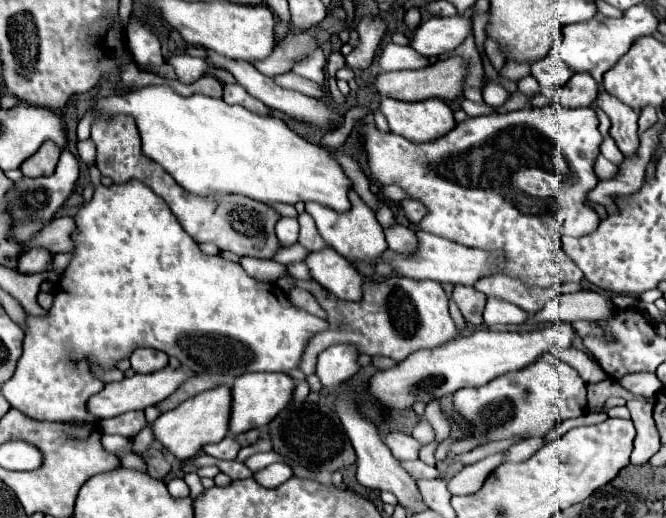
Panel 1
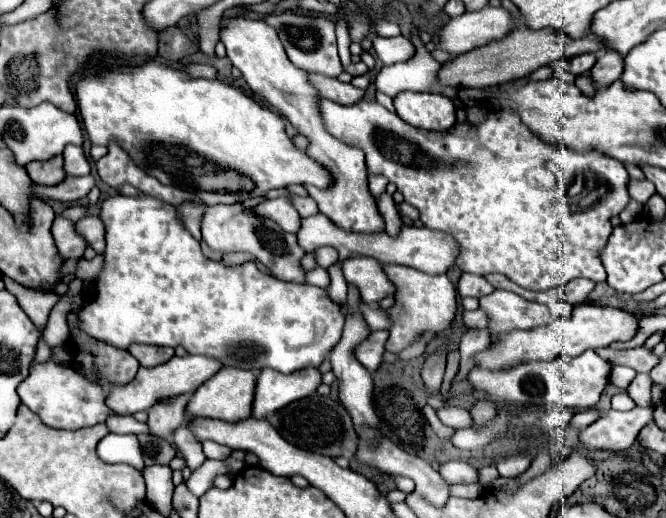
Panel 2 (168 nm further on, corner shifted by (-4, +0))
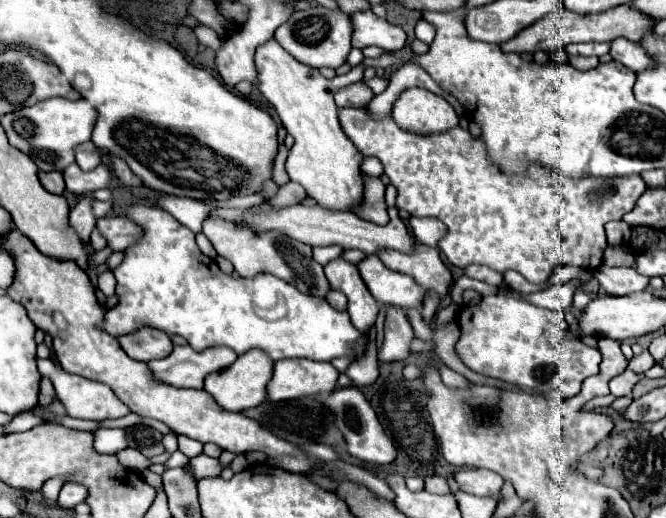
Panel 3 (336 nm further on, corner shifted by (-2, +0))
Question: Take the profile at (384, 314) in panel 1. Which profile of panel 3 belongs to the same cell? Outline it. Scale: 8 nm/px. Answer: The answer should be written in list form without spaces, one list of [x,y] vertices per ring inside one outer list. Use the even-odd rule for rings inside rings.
[[[416,244],[412,254],[402,254],[396,250],[380,250],[378,258],[386,264],[386,268],[394,272],[402,272],[414,278],[426,292],[434,292],[438,298],[444,298],[452,286],[452,274],[442,264],[440,252],[436,248]]]

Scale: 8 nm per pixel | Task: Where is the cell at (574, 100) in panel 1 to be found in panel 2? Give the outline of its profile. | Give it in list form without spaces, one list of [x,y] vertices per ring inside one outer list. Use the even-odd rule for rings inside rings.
[[[600,52],[598,60],[592,68],[592,80],[596,86],[600,84],[612,84],[612,80],[618,80],[624,72],[624,58],[618,52]]]

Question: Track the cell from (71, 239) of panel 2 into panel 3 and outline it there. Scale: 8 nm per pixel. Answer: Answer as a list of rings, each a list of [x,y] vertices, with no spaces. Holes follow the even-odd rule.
[[[82,198],[70,210],[70,218],[68,218],[68,224],[74,228],[74,232],[82,240],[82,244],[86,244],[90,240],[90,234],[92,234],[94,224],[96,224],[96,218],[94,218],[94,214],[90,210],[90,204],[92,204],[92,198]]]

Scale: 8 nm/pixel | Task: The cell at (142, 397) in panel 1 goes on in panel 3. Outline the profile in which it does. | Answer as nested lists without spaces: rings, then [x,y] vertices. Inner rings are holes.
[[[188,344],[174,346],[172,354],[162,360],[150,360],[148,368],[154,380],[176,386],[176,388],[202,388],[208,374],[224,370],[236,360],[236,352],[226,346],[206,348],[204,352],[194,352]]]

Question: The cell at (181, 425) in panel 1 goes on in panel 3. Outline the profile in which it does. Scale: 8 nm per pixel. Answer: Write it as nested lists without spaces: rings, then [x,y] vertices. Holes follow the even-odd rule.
[[[250,350],[238,356],[238,360],[228,368],[206,376],[204,390],[210,392],[216,404],[220,408],[226,408],[228,412],[244,412],[246,408],[256,408],[258,404],[262,404],[262,400],[266,400],[266,382],[272,376],[272,364],[274,362],[270,362],[262,350]]]

